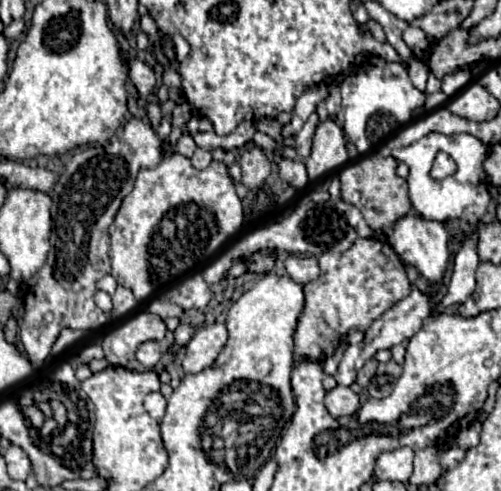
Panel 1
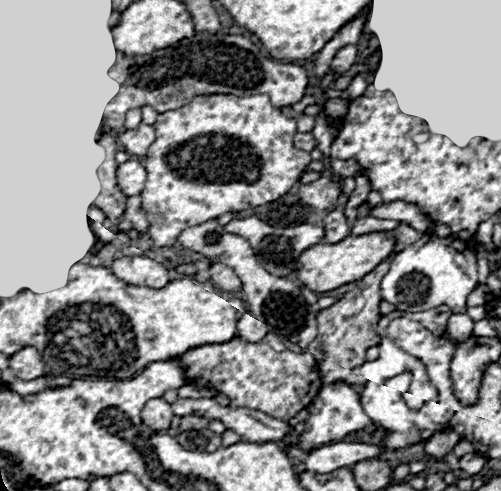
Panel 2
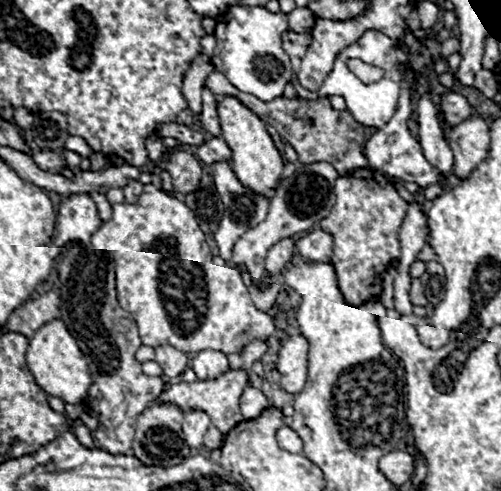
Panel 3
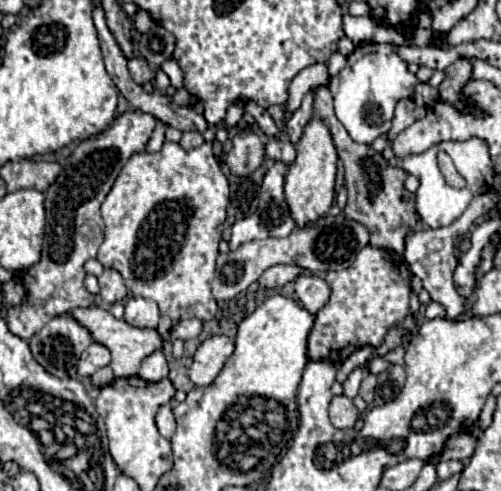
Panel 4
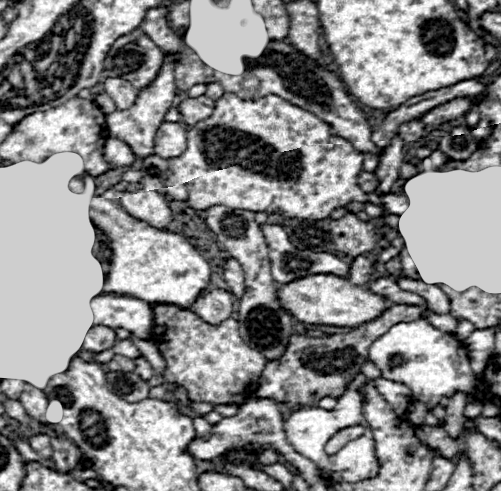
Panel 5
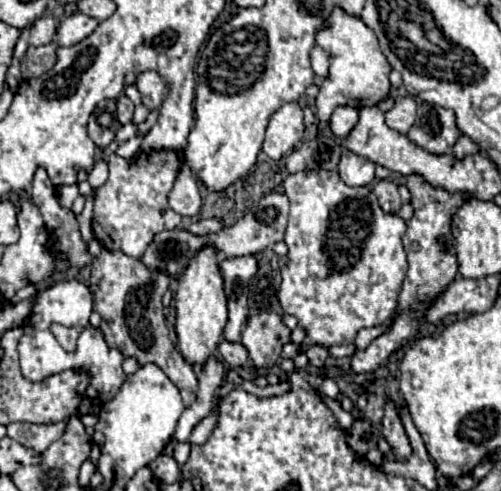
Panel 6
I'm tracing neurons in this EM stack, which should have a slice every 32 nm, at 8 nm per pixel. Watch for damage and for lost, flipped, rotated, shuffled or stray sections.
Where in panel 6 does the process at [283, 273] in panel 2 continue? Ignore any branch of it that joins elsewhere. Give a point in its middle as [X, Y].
[235, 271]

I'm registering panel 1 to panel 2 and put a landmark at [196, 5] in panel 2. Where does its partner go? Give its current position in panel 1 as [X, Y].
[25, 181]

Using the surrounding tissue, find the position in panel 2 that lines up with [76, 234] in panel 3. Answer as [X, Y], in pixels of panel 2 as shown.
[270, 79]

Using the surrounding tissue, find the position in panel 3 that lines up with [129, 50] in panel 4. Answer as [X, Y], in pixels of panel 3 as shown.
[29, 151]

